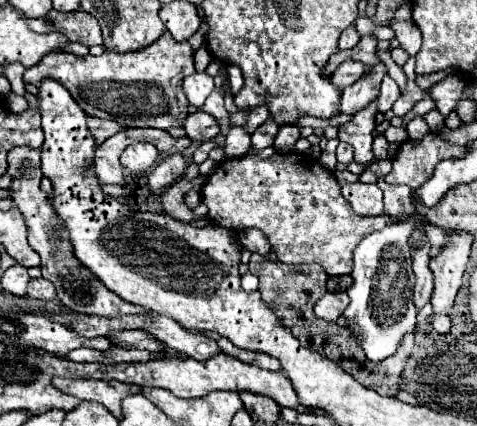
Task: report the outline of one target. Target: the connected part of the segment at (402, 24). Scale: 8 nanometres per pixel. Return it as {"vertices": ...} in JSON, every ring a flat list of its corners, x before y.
{"vertices":[[393,18,389,22,389,26,395,32,395,38,399,40,401,48,407,50,407,54,417,54,421,48,421,32,417,28,417,24,413,24,413,20,397,20]]}

